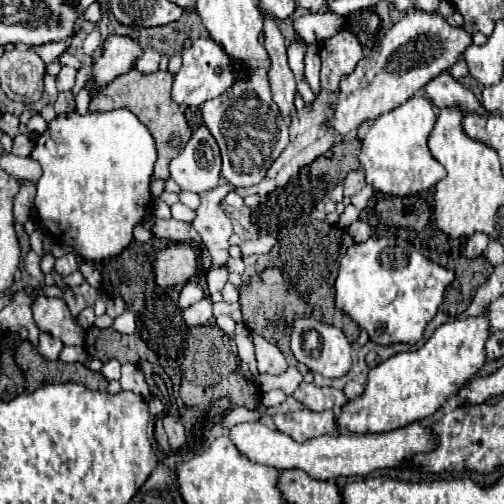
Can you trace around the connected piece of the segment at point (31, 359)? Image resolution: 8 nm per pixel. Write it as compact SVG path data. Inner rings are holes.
M28 340L20 342L20 346L16 348L16 364L22 368L26 376L28 390L36 390L44 384L60 384L70 380L100 392L108 388L108 380L100 376L100 372L94 372L84 364L60 364L58 360L44 360L44 356L40 356Z

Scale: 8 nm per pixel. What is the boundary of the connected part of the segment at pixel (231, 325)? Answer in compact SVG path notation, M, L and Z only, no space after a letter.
M221 315L216 318L216 325L230 338L234 338L235 334L235 322L231 317Z

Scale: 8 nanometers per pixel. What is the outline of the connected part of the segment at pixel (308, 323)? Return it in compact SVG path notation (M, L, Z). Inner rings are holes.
M294 318L292 322L292 354L298 362L306 364L312 372L326 378L340 378L350 370L350 342L344 332L336 326L324 324L314 318ZM308 330L318 332L320 346L316 350L304 348L304 338Z

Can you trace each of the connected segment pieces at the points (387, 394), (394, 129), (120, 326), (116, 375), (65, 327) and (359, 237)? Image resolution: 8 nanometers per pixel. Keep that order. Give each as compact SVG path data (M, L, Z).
M484 316L446 322L416 352L400 352L370 370L362 396L340 408L336 424L352 434L380 434L428 418L456 394L484 364L484 342L490 336Z
M416 94L404 104L400 104L398 108L382 114L370 126L358 154L358 160L366 174L366 182L382 194L408 196L408 194L428 190L438 180L442 180L446 176L446 170L440 162L432 158L426 144L428 134L434 128L434 122L436 122L434 106L422 94Z
M126 310L124 314L120 314L118 318L114 318L112 324L114 330L118 330L120 334L134 334L136 332L136 322L134 322L134 314L130 310Z
M108 360L100 372L102 372L108 380L120 380L120 368L122 368L122 364L120 364L118 360Z
M38 296L32 304L34 320L42 332L60 338L66 346L82 346L86 332L80 328L76 318L70 314L64 298Z
M356 220L356 222L352 222L352 226L348 228L348 234L354 238L354 242L364 242L364 240L370 238L372 230L370 230L370 226L368 226L364 220Z

